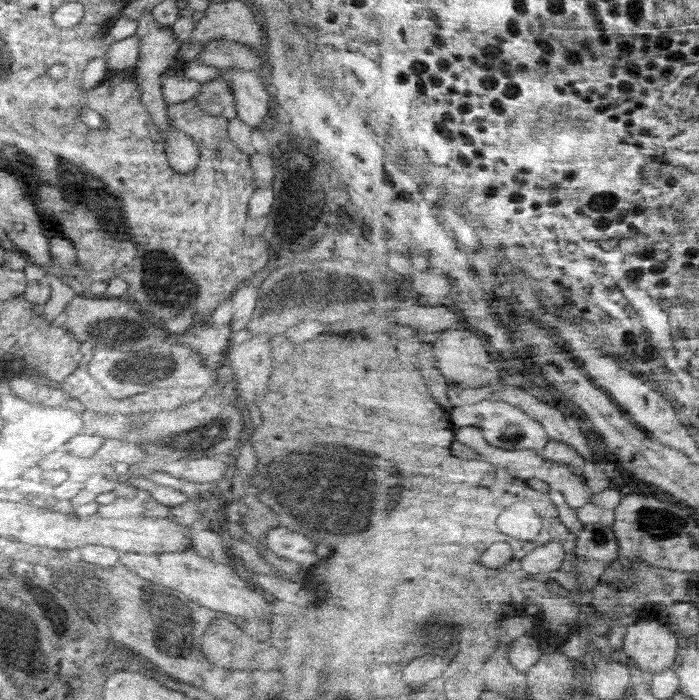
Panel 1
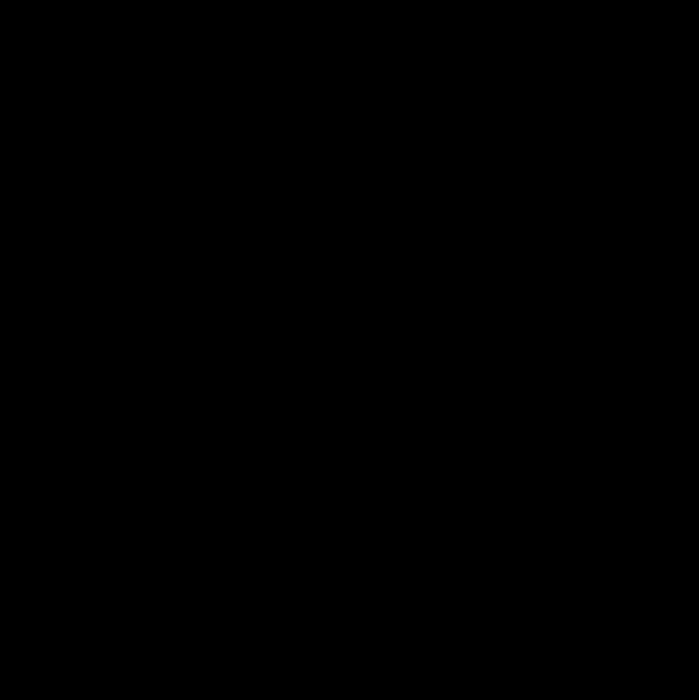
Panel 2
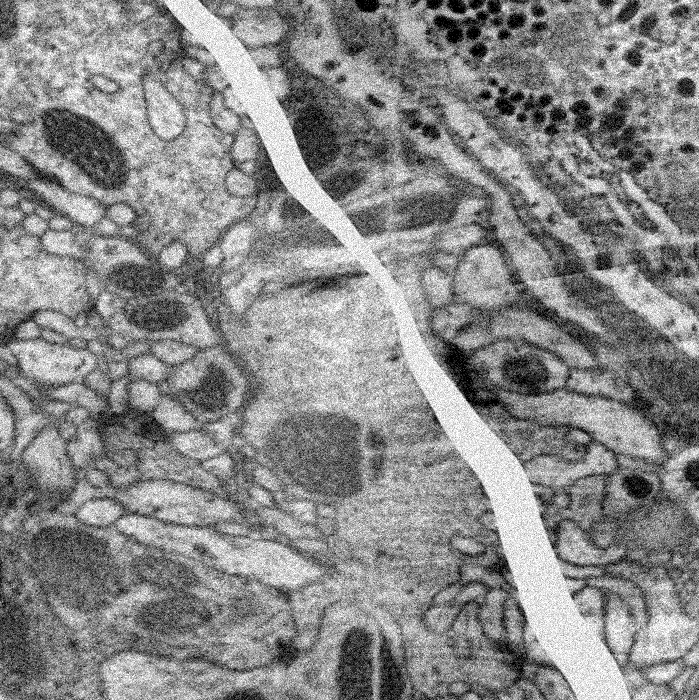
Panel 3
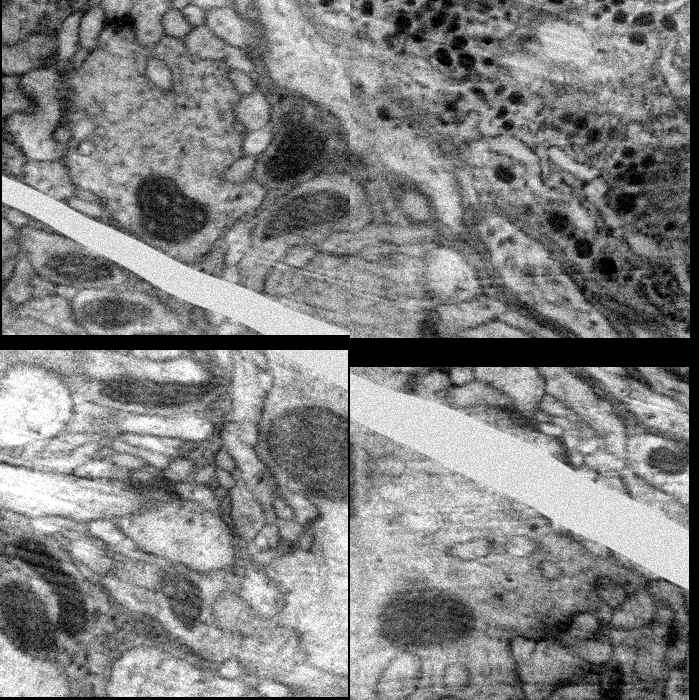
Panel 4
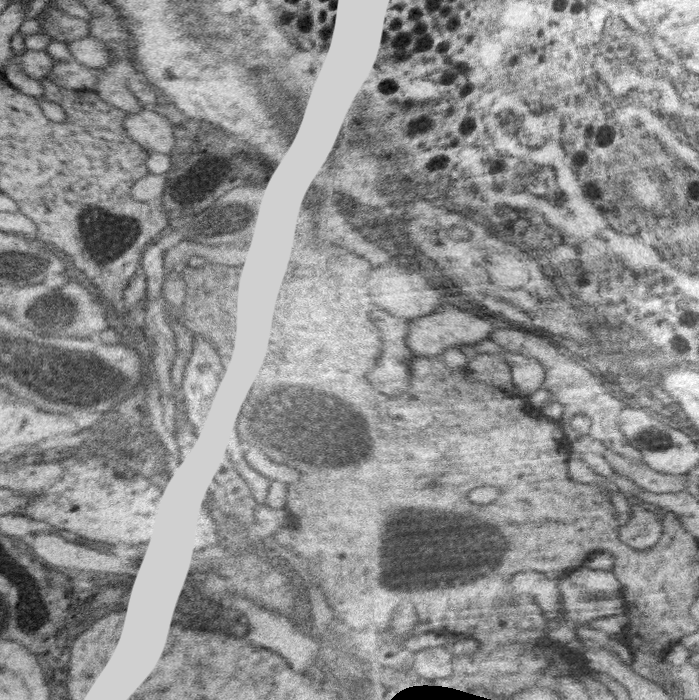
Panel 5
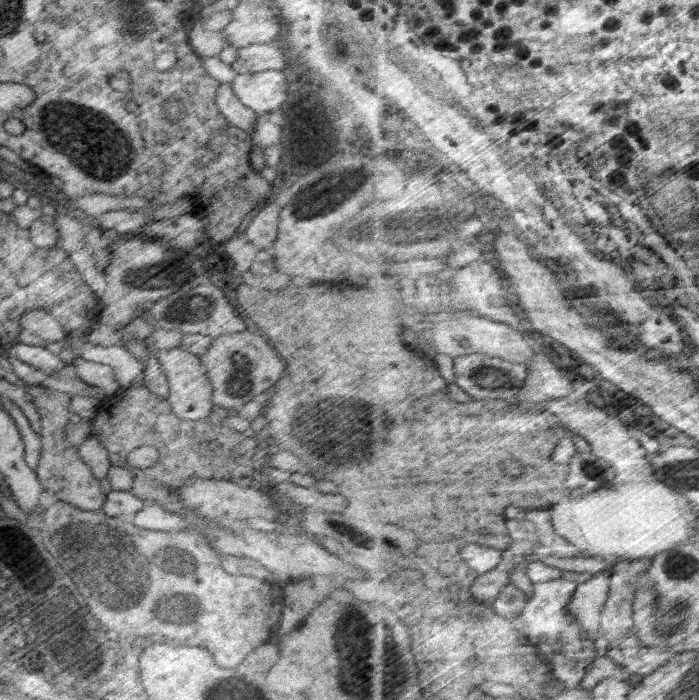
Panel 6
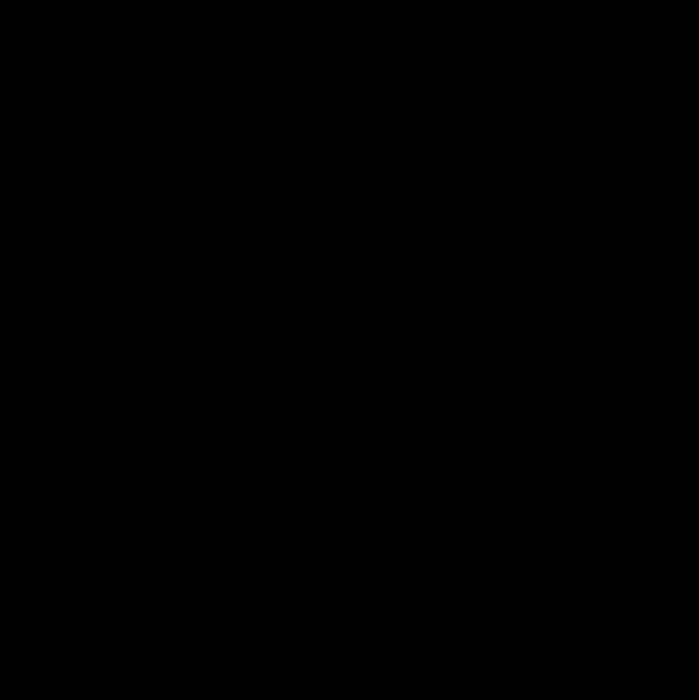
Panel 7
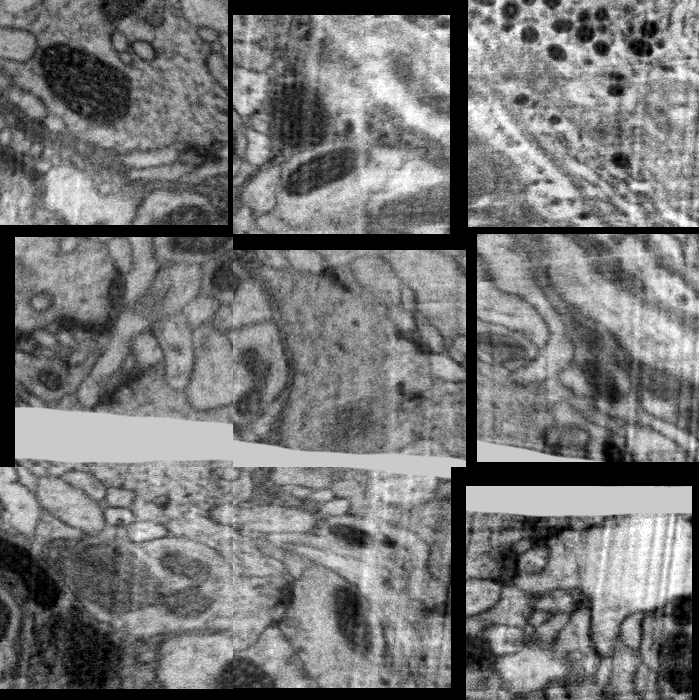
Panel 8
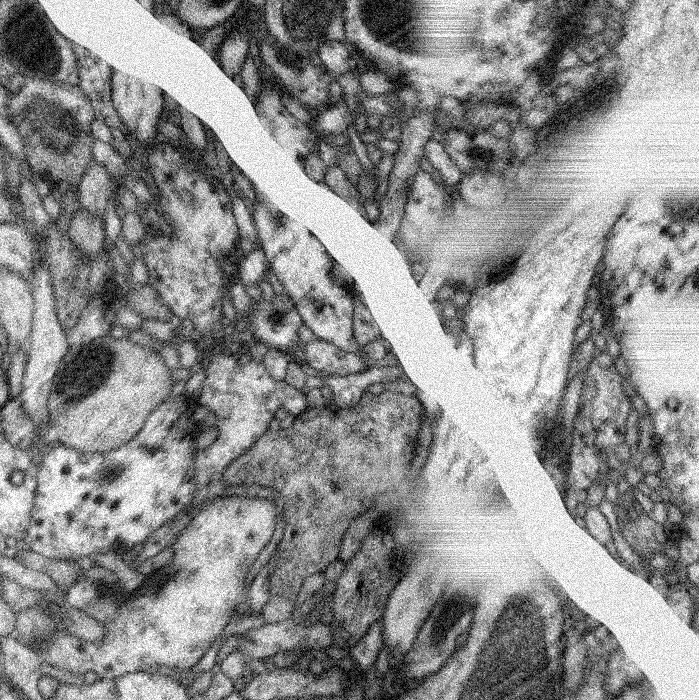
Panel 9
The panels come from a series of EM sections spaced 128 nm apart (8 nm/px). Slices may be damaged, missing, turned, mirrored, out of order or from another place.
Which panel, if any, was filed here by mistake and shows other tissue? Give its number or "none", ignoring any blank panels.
9

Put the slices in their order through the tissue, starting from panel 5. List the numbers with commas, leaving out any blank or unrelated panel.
5, 4, 1, 3, 6, 8

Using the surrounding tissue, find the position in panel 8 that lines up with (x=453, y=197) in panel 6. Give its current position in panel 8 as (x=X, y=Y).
(x=432, y=190)

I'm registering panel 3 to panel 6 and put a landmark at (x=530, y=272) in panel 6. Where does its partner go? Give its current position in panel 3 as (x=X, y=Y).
(x=546, y=245)

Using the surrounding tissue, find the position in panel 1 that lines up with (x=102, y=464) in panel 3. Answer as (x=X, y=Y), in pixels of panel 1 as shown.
(x=102, y=506)

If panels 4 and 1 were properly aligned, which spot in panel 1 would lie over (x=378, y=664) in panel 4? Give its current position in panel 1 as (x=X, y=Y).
(x=381, y=677)

